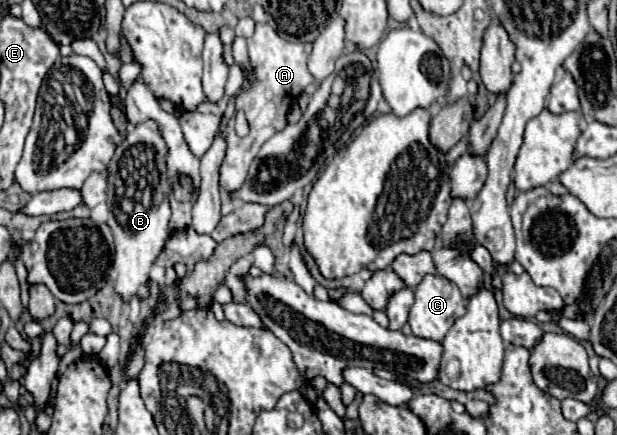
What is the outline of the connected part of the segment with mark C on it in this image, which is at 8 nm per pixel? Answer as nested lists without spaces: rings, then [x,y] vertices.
[[[426,275],[422,279],[422,283],[414,289],[414,293],[416,293],[416,303],[410,309],[408,323],[412,327],[412,333],[418,337],[424,337],[424,339],[434,339],[434,341],[444,339],[444,335],[448,333],[452,323],[460,315],[464,315],[466,305],[468,305],[468,301],[460,295],[458,287],[452,281],[444,279],[442,275]]]

